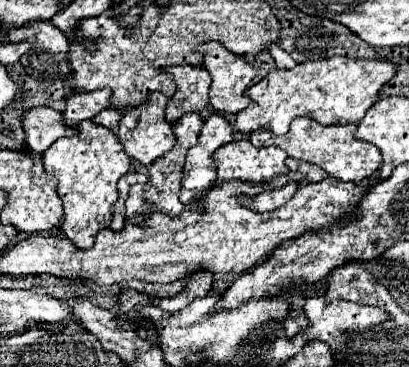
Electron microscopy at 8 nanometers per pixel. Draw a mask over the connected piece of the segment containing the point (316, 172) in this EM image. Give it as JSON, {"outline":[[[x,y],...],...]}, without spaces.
{"outline":[[[286,159],[286,165],[292,169],[292,171],[298,171],[298,173],[302,173],[304,177],[304,183],[314,183],[314,181],[322,181],[324,177],[328,177],[320,167],[316,167],[314,163],[302,163],[302,161],[294,161],[294,159]]]}

